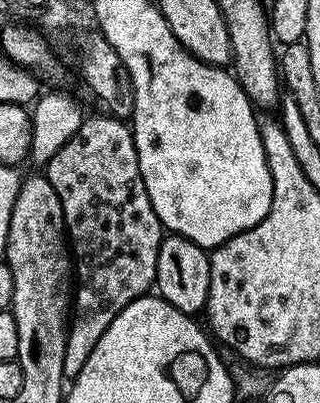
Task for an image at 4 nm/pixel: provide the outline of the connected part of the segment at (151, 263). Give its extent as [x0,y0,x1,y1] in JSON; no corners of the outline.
[44,115,164,379]

